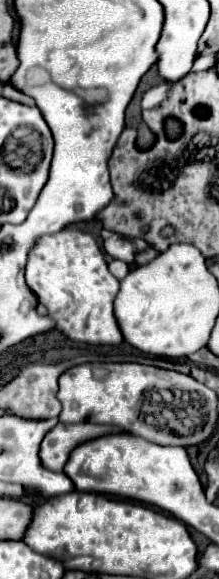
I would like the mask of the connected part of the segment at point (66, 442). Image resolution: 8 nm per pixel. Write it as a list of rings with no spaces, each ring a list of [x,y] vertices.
[[[57,423],[41,441],[39,459],[45,469],[59,473],[63,471],[63,465],[67,463],[69,453],[73,451],[75,445],[113,431],[119,429],[95,423]]]

